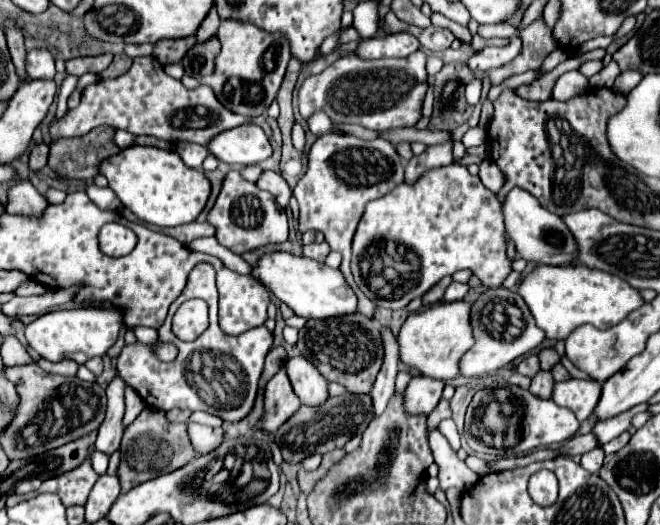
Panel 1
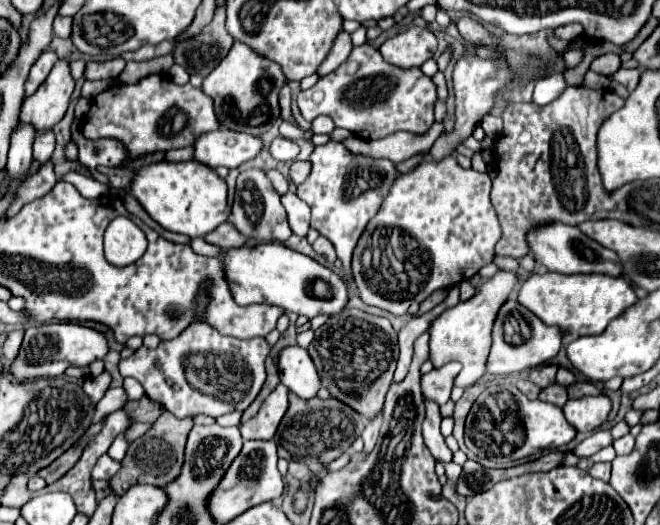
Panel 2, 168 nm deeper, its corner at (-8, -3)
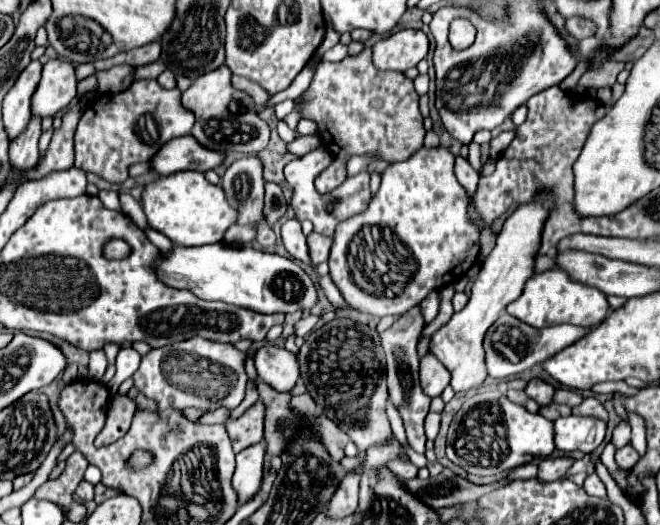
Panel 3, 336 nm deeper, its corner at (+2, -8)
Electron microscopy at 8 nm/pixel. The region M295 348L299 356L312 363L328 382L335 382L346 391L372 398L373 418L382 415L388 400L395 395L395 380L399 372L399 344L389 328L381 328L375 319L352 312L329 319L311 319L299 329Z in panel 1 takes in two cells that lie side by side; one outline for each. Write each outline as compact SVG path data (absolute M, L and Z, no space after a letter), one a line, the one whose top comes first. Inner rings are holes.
M352 312L329 319L308 320L299 330L299 338L295 345L299 356L312 363L326 381L343 385L349 393L371 393L384 359L383 334L375 319Z
M381 328L384 343L384 359L376 377L370 396L372 398L373 418L382 415L388 400L395 395L395 380L399 372L399 344L389 328Z

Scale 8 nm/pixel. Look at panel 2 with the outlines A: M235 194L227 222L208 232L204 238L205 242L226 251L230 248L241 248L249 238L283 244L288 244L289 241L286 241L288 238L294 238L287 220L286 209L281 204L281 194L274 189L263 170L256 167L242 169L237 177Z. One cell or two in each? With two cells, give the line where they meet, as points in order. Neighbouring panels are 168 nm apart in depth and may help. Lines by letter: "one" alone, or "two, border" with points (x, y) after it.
A: two, border (226, 223), (232, 225), (247, 238)

